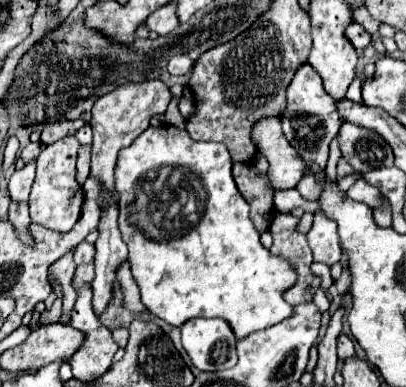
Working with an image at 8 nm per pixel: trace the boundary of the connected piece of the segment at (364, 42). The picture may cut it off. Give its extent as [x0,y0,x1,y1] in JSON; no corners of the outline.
[344,22,370,50]

